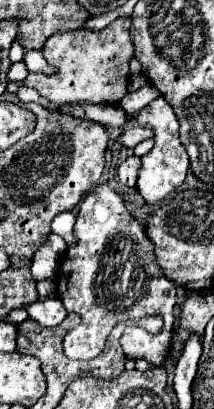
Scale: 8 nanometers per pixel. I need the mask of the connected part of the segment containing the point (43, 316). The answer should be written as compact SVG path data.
M46 298L46 300L36 300L32 306L24 308L32 320L36 320L40 326L58 326L66 318L66 310L60 302L60 298Z

